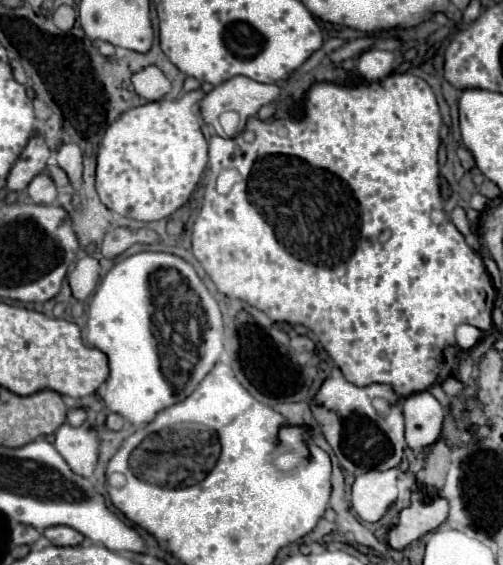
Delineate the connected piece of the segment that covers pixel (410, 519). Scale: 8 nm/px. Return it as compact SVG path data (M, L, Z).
M416 489L410 497L412 505L406 507L396 527L390 531L390 545L394 549L406 549L416 539L434 531L440 523L448 519L448 501L446 499L424 499L424 491Z

